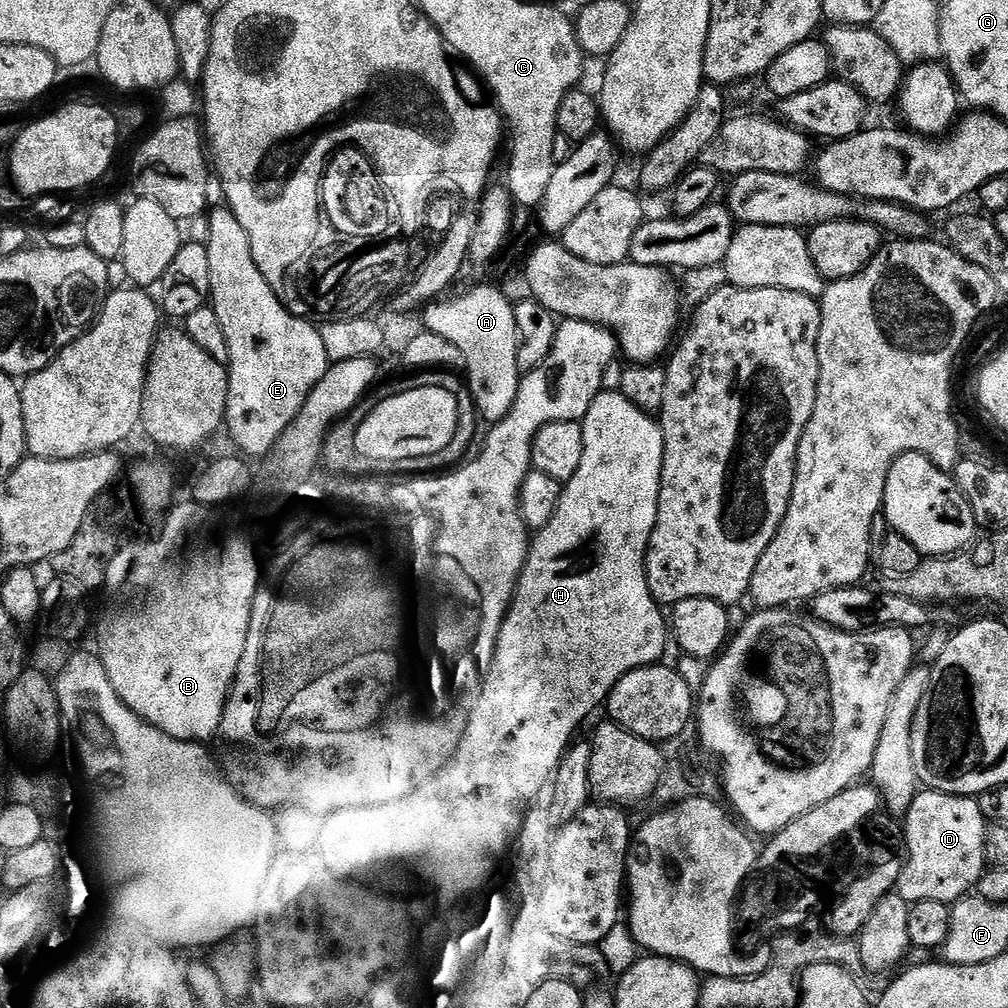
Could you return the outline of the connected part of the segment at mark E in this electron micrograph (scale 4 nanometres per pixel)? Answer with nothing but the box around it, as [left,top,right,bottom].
[207,206,330,458]

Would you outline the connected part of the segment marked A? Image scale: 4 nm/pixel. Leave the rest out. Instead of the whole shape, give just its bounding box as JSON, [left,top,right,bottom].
[423,286,522,422]

